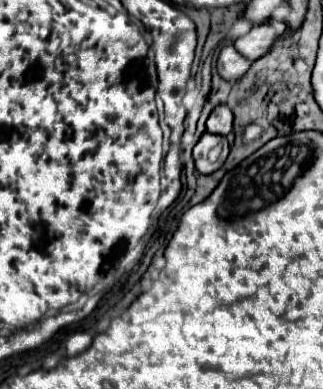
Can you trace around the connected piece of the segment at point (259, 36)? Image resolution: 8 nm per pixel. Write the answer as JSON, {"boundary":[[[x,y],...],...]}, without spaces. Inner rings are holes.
{"boundary":[[[267,23],[265,25],[255,25],[247,35],[243,35],[235,41],[235,49],[243,57],[247,57],[249,61],[255,61],[257,57],[265,55],[273,47],[277,35],[279,33],[273,25],[267,25]]]}

